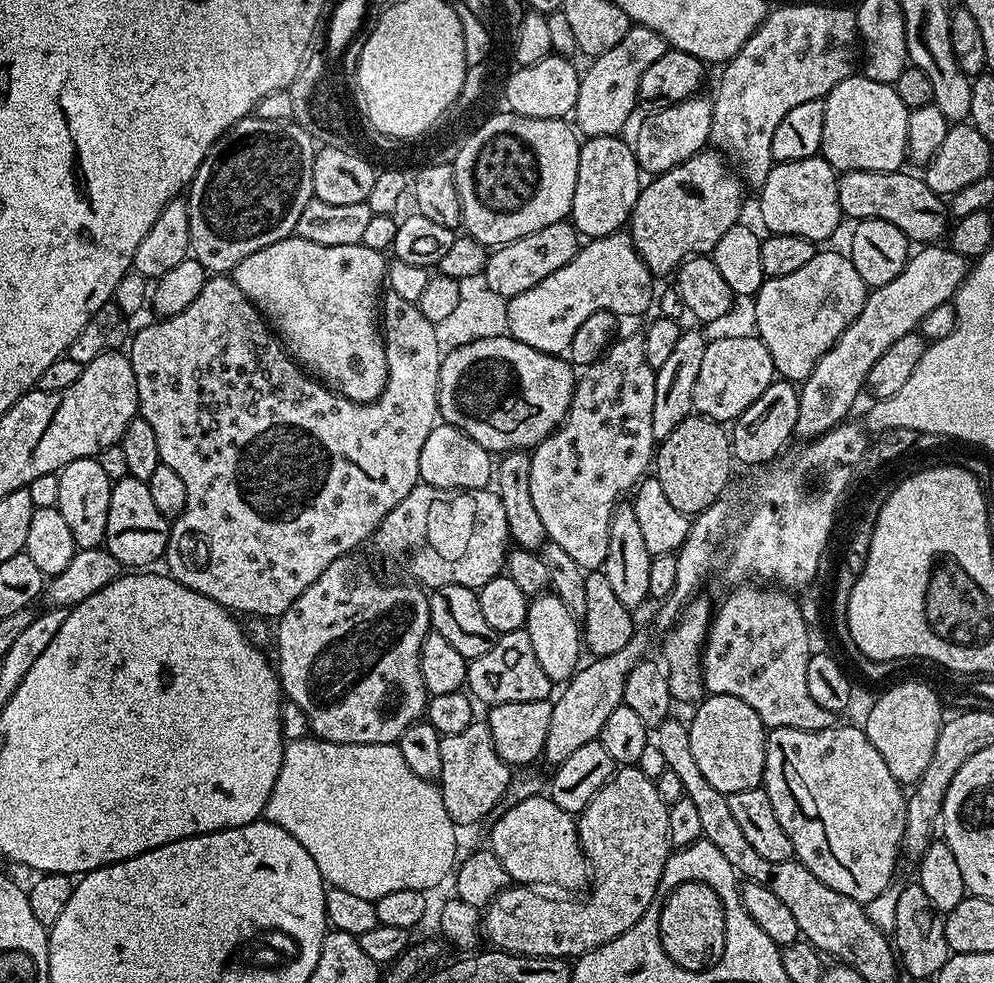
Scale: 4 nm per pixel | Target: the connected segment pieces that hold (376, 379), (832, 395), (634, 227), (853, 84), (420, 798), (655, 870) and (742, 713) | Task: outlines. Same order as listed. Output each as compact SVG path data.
M293 234L262 250L254 250L250 258L242 258L242 262L232 269L230 279L238 286L238 290L242 290L242 294L246 294L246 298L250 298L288 355L305 372L340 396L359 404L369 404L382 394L388 377L388 363L382 328L378 323L378 309L386 284L385 253L370 250L361 243L318 246L318 242L306 242Z
M924 246L916 251L909 255L904 272L898 274L898 278L869 291L862 314L850 322L838 342L822 354L812 373L799 385L797 437L815 438L845 423L849 419L848 411L867 385L870 366L874 366L898 338L917 331L930 310L949 303L964 285L970 267L969 257L958 254L950 246Z
M705 150L691 156L686 162L659 173L655 178L649 179L652 180L649 184L647 181L641 187L638 202L626 228L631 235L632 244L636 247L636 253L651 270L653 277L671 277L676 269L692 256L711 254L714 246L718 246L718 238L722 238L722 234L726 234L726 230L730 230L735 224L741 223L740 211L744 208L746 188L734 172L732 177L731 171L733 172L733 169L729 161L719 151Z
M863 74L847 76L823 97L822 142L819 155L837 173L854 170L898 172L908 154L906 122L910 109L891 84L871 81Z
M315 738L287 741L284 745L282 768L278 770L278 782L274 782L274 790L270 790L270 798L264 807L263 819L282 826L282 830L286 830L286 834L290 834L294 838L298 838L298 842L302 842L306 854L310 854L310 858L314 858L314 866L318 866L325 885L338 890L347 890L349 894L373 902L394 890L418 890L427 893L428 888L438 887L447 876L449 879L458 864L458 855L456 856L458 828L453 824L450 814L446 814L446 806L442 802L439 787L431 780L418 778L418 774L414 774L414 770L410 770L410 766L406 766L406 758L402 758L396 744L335 744Z
M620 766L612 773L607 782L602 786L602 790L598 790L598 794L588 803L583 812L578 816L578 827L580 830L580 848L584 851L584 857L588 859L590 865L590 889L588 900L551 900L548 896L543 896L543 891L537 890L532 886L509 886L503 892L498 893L493 898L491 904L488 905L482 916L482 932L489 940L491 947L496 950L506 952L514 952L518 956L558 956L561 958L575 958L581 956L584 952L594 950L598 946L602 946L606 942L610 942L616 936L622 935L626 930L630 930L635 926L642 917L649 915L650 909L657 903L658 895L661 891L660 879L662 878L662 870L666 866L670 855L670 841L668 838L668 805L662 802L662 798L658 798L658 790L656 782L642 774L639 766Z
M730 694L705 695L695 708L696 713L692 720L687 721L687 726L690 754L694 754L698 770L702 770L702 778L706 778L714 790L725 794L761 787L768 741L762 718L758 718L742 698L734 698Z

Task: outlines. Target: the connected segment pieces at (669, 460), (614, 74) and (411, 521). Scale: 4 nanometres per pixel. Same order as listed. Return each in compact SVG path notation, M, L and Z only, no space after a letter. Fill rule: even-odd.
M693 414L678 422L668 437L659 441L654 453L654 478L662 485L666 499L684 516L694 518L729 491L732 464L732 441L725 425Z
M639 26L629 27L626 38L622 38L618 46L613 46L612 49L606 50L606 54L595 57L589 63L592 65L583 69L574 113L575 127L585 137L614 136L623 133L622 130L627 126L632 111L638 108L638 82L642 82L646 66L658 62L658 58L662 58L666 51L669 51L668 43L654 30Z
M416 485L376 527L374 545L384 560L409 572L425 589L466 586L479 590L506 568L510 537L500 495L487 488Z

